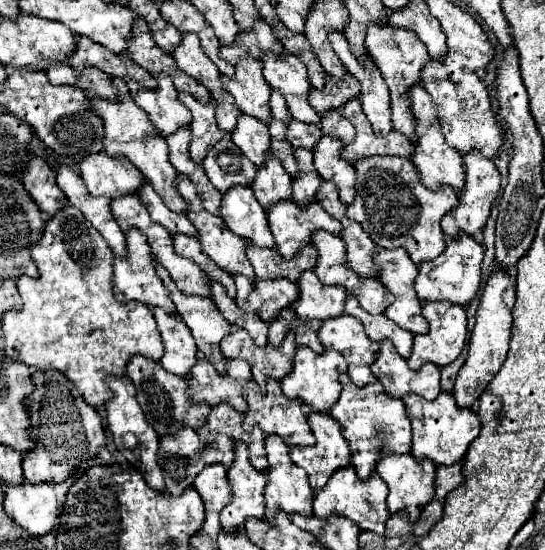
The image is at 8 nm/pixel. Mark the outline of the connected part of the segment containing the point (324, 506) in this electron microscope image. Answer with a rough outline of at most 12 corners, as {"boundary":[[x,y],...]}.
{"boundary":[[354,466],[332,472],[314,516],[346,516],[382,534],[388,486]]}

